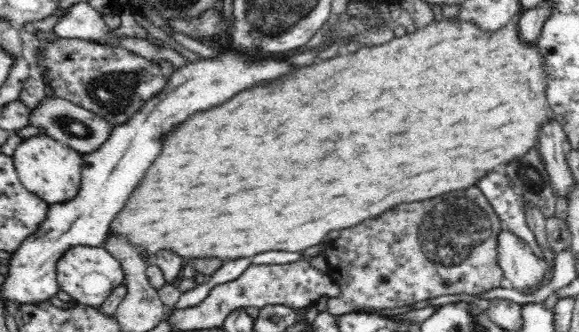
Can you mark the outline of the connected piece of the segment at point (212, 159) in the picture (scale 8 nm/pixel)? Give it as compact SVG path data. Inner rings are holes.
M456 18L444 19L440 23L433 22L424 30L417 29L379 47L363 48L355 54L342 52L331 60L303 68L299 74L291 76L285 82L243 92L219 108L193 114L164 136L163 150L159 158L151 164L147 176L131 194L125 210L119 214L119 218L115 218L115 222L111 222L108 236L124 238L137 250L141 259L150 259L146 262L151 262L163 250L171 250L173 255L181 256L182 260L217 258L223 263L239 258L253 258L263 252L300 254L310 246L322 242L329 232L351 228L369 218L377 218L397 204L429 200L475 186L479 178L485 172L493 170L497 164L507 164L509 160L537 146L539 124L555 118L555 113L545 104L545 74L541 68L543 60L537 50L529 48L537 44L523 46L519 41L516 24L517 20L514 20L505 28L497 30L496 34L487 35L470 22L456 22Z

